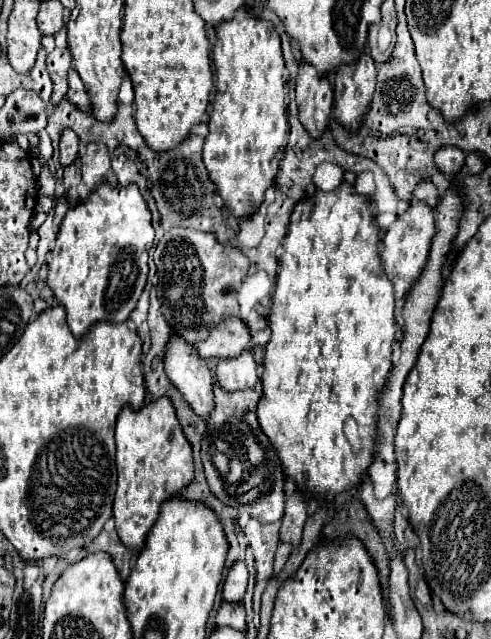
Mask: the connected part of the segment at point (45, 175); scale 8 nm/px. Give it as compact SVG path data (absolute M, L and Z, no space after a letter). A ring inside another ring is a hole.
M46 165L43 166L39 178L40 180L38 180L38 185L40 188L38 189L38 194L48 195L52 198L52 200L54 200L55 199L54 191L55 191L56 181L53 180L50 170Z

